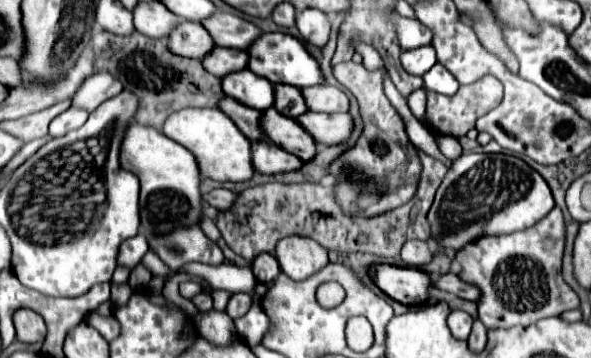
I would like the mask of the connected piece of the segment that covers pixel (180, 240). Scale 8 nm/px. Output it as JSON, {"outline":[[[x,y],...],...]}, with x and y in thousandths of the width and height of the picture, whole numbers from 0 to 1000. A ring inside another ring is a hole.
{"outline":[[[318,634],[281,656],[277,668],[257,662],[254,696],[291,751],[301,757],[315,729],[338,729],[352,740],[376,740],[379,712],[372,690],[355,673],[338,634]]]}

